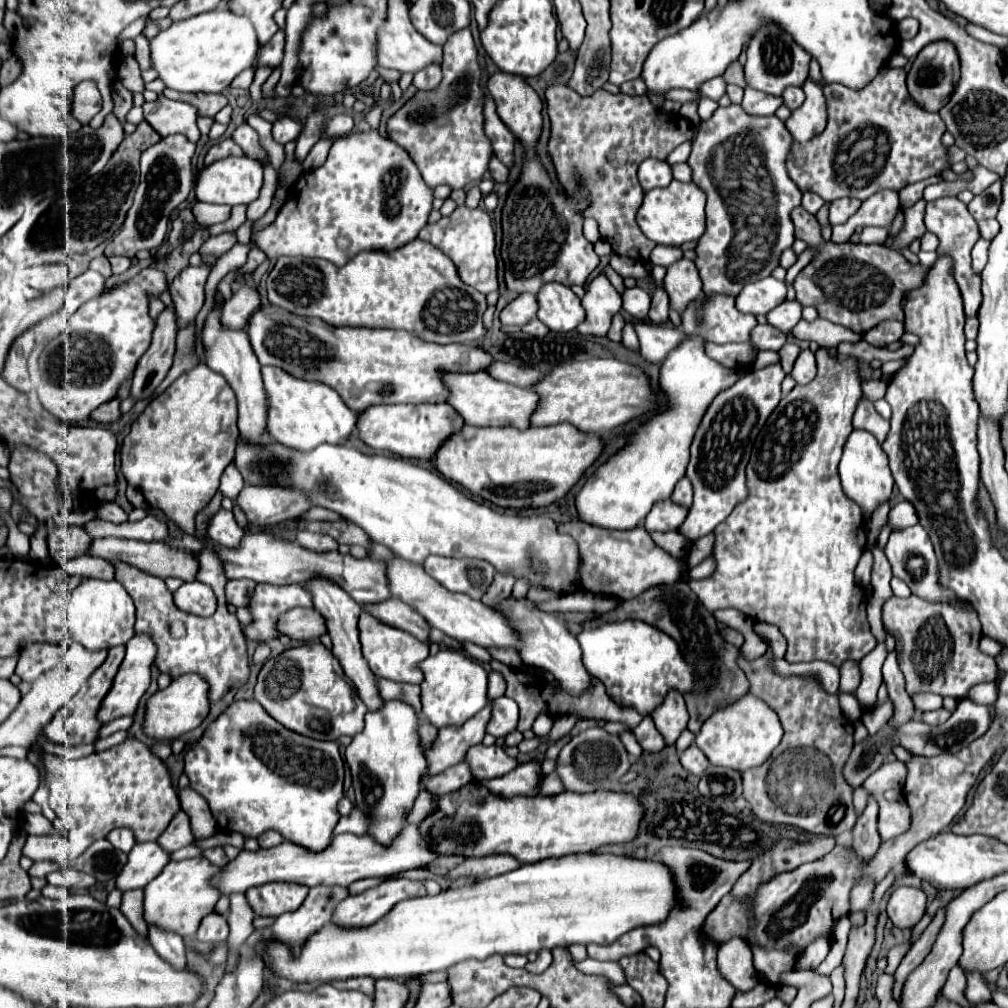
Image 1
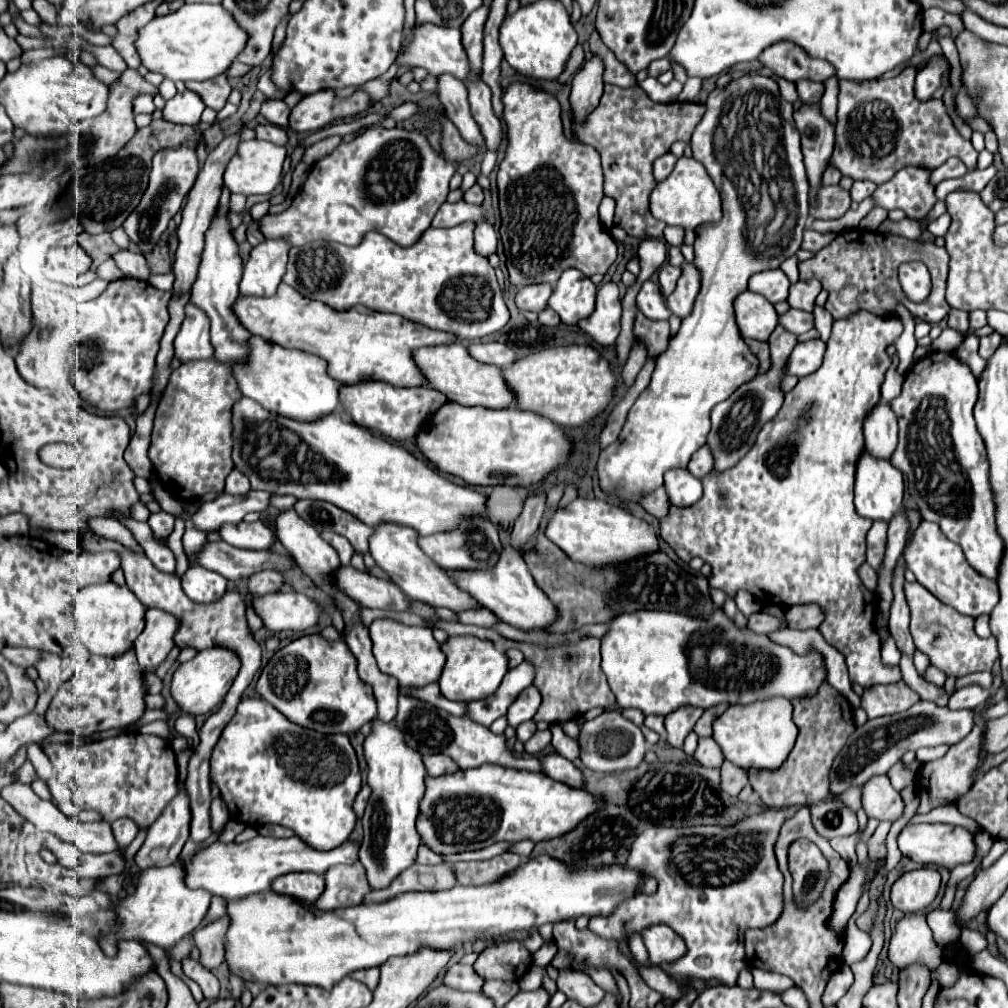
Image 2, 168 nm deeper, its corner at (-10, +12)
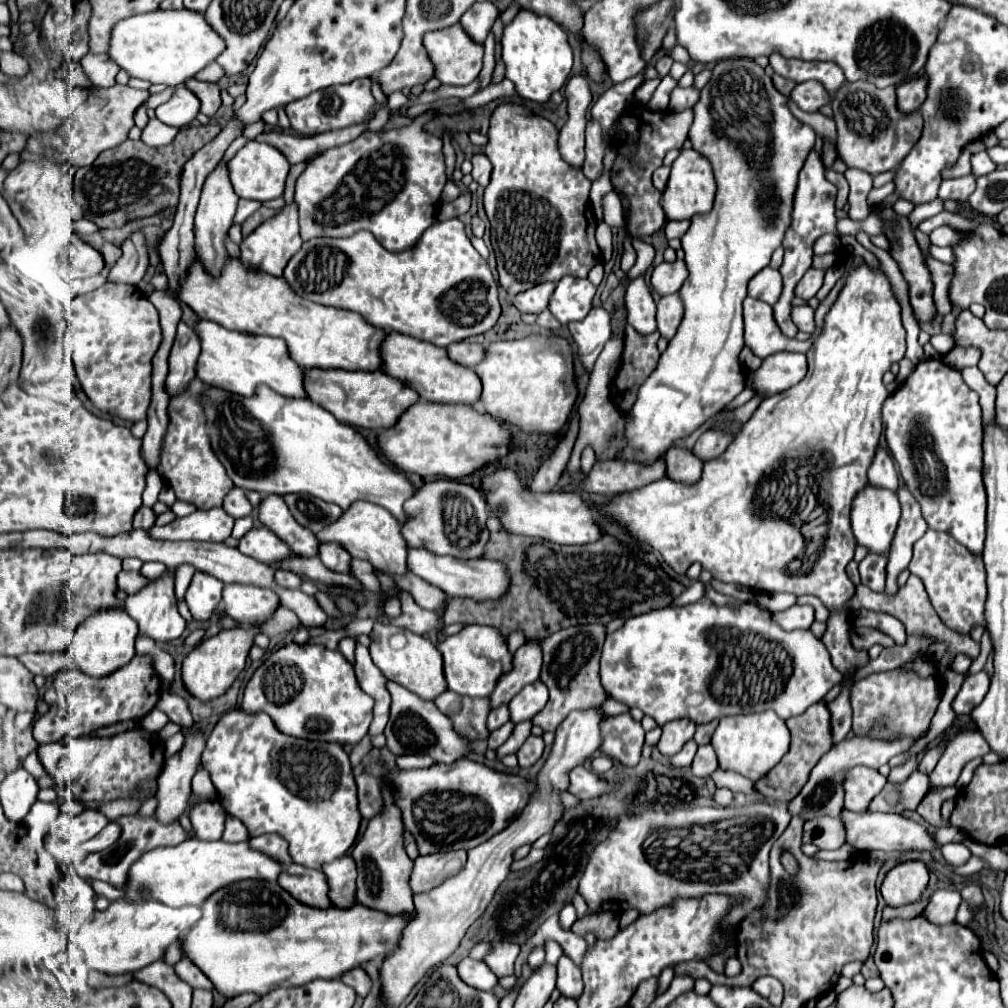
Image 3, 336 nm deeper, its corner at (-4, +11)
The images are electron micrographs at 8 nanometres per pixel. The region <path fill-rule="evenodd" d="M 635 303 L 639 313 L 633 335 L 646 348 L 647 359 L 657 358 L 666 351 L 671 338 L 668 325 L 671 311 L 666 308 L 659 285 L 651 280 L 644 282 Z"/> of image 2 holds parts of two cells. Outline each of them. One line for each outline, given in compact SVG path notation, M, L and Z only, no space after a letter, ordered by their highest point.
M651 280L644 282L635 300L637 308L645 318L652 321L668 320L671 311L666 308L665 297L659 285Z
M639 312L633 327L633 335L643 343L647 351L647 359L657 358L666 351L669 344L670 331L668 320L652 321Z

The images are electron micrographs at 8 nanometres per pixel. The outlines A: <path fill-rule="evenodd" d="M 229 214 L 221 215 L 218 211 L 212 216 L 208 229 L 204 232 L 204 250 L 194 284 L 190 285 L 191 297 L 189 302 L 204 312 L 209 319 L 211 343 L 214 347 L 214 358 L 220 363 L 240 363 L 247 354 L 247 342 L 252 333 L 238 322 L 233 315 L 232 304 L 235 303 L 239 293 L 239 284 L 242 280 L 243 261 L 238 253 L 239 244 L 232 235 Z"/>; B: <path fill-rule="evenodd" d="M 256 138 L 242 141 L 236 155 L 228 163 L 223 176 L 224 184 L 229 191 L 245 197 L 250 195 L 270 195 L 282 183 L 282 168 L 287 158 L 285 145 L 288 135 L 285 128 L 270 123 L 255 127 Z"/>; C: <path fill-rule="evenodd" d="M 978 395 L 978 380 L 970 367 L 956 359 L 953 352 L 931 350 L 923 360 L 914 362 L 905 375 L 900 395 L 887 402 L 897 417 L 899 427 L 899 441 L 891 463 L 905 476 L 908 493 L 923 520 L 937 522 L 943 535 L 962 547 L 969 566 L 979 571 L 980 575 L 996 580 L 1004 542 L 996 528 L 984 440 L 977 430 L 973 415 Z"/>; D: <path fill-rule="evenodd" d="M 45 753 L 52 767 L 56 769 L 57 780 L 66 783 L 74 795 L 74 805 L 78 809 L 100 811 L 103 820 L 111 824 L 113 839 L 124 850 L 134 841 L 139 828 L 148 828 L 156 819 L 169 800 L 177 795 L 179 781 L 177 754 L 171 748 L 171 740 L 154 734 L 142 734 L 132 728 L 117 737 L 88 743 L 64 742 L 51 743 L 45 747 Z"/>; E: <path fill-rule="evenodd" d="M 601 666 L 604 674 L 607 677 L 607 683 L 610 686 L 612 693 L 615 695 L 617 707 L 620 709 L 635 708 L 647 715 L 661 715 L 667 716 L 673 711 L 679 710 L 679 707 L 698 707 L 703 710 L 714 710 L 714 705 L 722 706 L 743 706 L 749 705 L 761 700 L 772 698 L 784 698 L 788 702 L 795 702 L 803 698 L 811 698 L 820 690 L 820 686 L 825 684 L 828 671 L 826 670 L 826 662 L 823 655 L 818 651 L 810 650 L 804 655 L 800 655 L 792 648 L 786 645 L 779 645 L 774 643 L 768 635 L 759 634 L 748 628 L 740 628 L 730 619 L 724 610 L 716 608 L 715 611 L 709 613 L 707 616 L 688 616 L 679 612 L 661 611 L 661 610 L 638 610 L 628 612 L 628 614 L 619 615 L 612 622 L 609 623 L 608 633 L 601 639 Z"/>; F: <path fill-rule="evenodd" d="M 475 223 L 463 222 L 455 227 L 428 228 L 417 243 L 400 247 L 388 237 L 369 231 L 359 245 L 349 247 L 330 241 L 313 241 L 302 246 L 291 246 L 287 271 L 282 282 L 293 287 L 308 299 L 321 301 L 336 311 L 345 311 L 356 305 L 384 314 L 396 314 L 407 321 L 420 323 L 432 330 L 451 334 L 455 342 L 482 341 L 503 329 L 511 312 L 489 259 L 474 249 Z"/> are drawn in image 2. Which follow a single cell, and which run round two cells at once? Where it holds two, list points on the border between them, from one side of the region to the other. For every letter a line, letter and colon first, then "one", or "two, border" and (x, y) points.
A: one
B: two, border (255, 138), (269, 142), (283, 146)
C: one
D: two, border (111, 824), (117, 818), (128, 817), (139, 827)
E: one
F: one

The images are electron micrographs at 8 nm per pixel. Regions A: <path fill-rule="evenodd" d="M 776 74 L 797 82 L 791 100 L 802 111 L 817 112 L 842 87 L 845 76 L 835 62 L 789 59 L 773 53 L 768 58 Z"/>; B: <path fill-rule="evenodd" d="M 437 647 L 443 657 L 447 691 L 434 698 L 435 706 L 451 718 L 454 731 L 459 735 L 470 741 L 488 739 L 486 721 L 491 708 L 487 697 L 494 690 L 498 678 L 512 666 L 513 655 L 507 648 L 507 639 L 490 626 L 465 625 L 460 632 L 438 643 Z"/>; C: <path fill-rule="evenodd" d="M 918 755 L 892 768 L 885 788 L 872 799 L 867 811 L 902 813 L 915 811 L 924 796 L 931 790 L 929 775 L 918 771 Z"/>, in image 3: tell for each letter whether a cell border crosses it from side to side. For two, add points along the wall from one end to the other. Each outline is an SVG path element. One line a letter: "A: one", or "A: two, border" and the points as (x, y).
A: two, border (797, 83), (814, 79), (831, 96)
B: two, border (447, 691), (451, 690), (462, 695), (486, 698)
C: two, border (917, 771), (914, 771), (901, 783), (889, 782)

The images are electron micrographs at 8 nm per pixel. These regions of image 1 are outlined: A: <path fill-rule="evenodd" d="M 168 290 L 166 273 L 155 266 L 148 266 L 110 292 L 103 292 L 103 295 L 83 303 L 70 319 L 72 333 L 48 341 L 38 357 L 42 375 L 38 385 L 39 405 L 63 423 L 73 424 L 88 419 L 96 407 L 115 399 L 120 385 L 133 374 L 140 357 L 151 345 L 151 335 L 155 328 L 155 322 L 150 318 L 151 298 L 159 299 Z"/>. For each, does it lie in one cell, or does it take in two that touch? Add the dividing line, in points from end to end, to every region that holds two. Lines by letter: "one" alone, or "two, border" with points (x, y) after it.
A: one

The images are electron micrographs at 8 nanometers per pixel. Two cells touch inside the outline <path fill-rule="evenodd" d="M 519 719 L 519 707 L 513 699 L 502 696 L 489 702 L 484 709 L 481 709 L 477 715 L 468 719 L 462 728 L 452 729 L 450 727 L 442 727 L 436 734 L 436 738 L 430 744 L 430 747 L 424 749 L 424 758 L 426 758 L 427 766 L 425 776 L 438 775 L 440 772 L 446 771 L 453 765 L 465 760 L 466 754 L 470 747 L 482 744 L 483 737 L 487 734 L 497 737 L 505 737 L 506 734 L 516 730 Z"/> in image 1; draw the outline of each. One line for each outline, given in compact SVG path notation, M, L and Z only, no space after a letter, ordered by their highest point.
M502 696L491 702L491 717L486 724L487 734L505 737L506 734L516 730L519 719L519 707L513 699Z
M491 702L468 719L462 728L440 728L430 747L424 749L424 758L427 761L424 775L438 775L465 760L470 747L482 744L483 737L487 735L486 724L490 717Z

